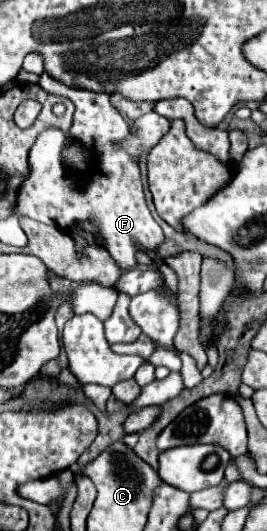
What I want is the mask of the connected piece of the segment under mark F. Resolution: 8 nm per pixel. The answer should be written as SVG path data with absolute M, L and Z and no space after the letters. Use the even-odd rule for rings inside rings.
M47 73L39 75L39 85L49 93L69 97L75 103L75 117L67 133L57 127L49 127L41 131L39 139L33 143L29 153L31 173L19 189L17 213L45 221L61 231L67 231L73 223L95 221L103 247L109 251L113 261L117 261L123 271L133 269L137 265L137 251L155 251L163 243L163 231L151 217L145 203L137 161L121 149L121 141L129 135L129 125L111 105L111 95L107 93L75 89ZM67 139L75 139L91 153L91 163L85 173L76 173L63 165L61 151Z

